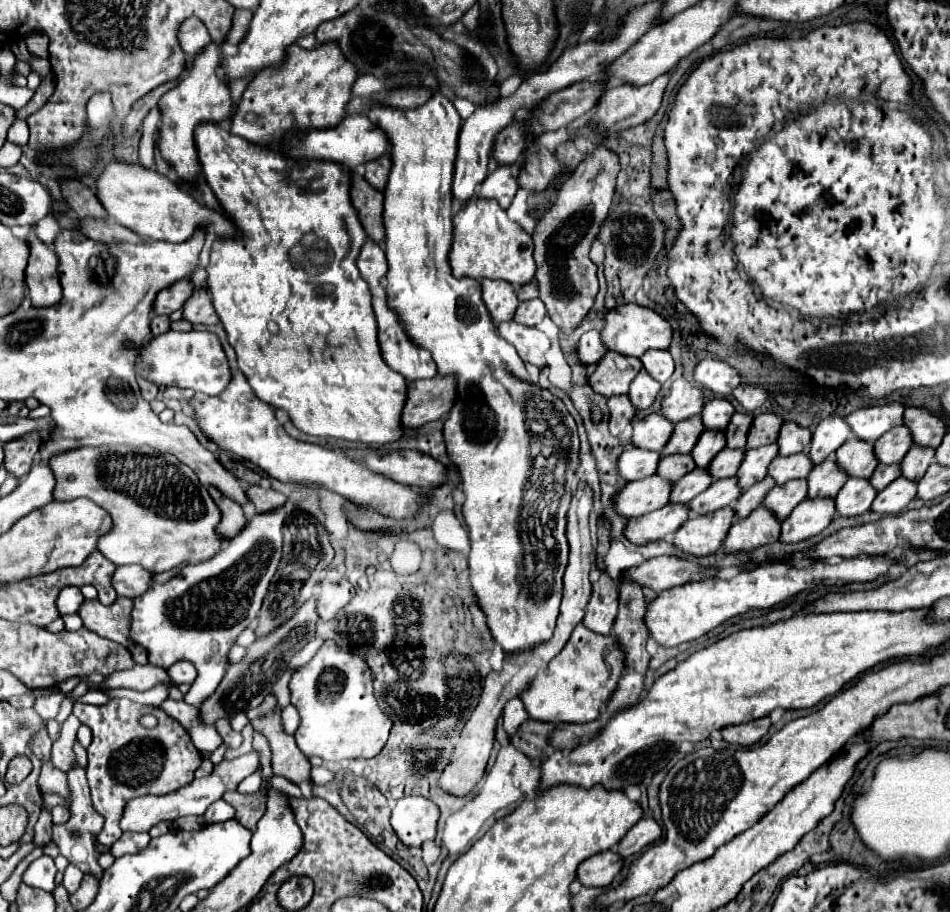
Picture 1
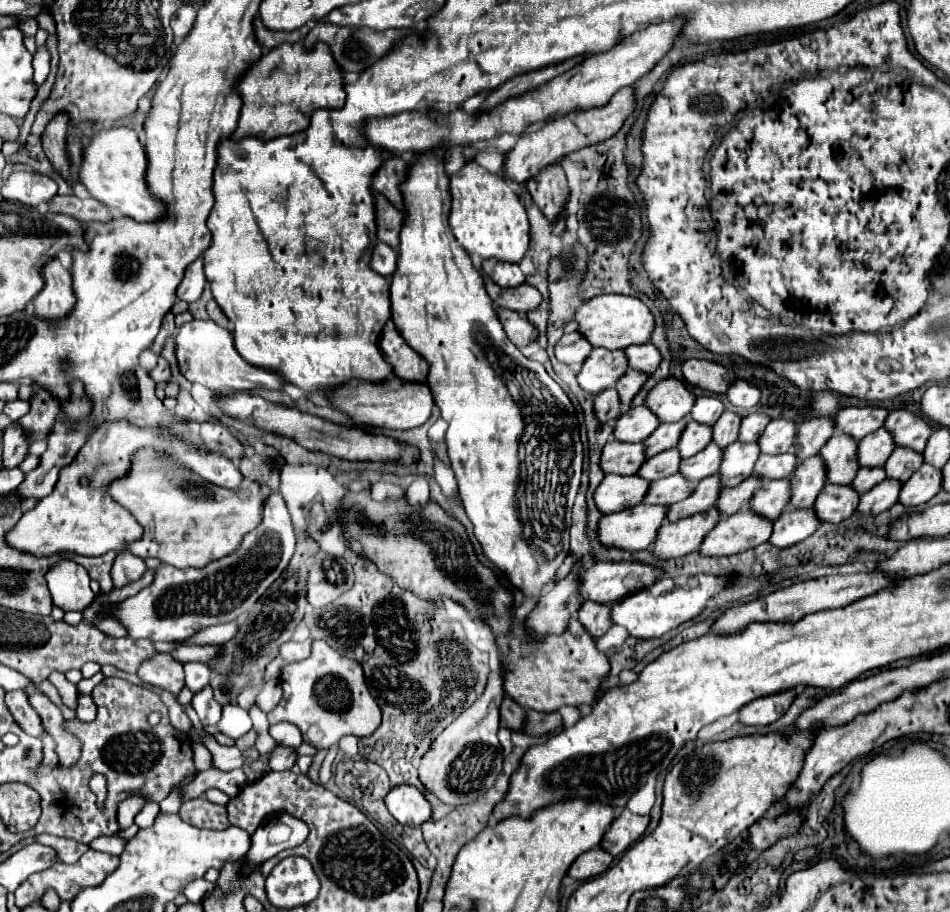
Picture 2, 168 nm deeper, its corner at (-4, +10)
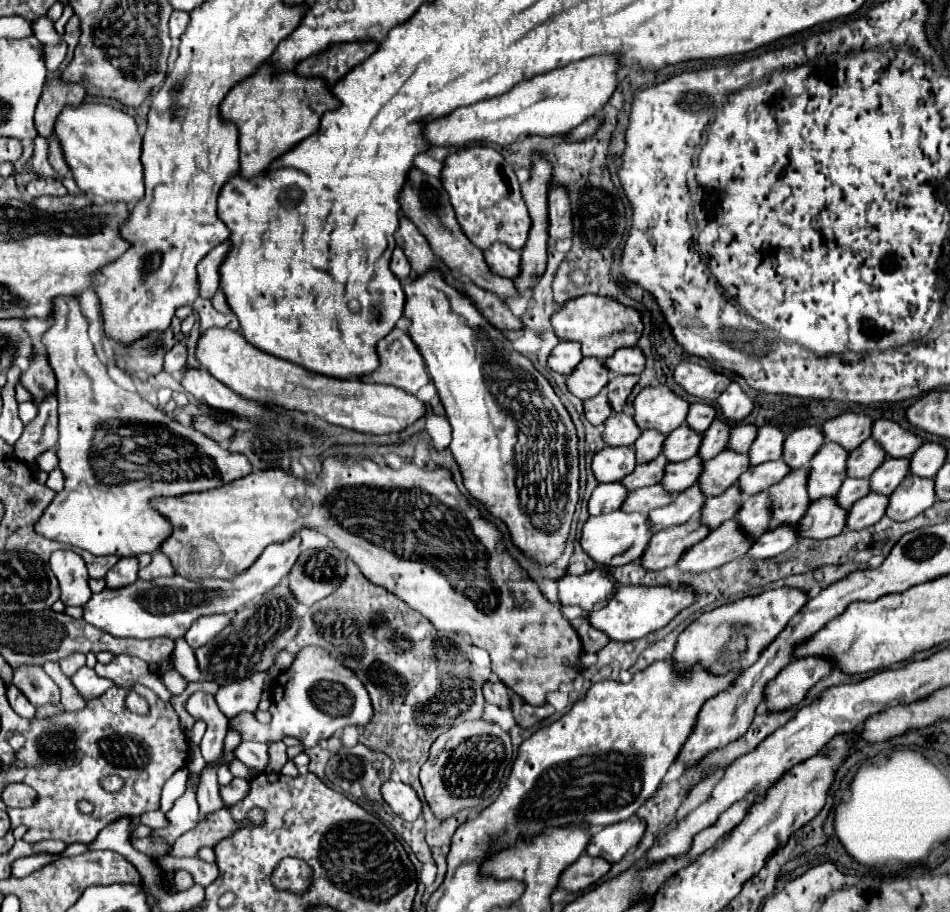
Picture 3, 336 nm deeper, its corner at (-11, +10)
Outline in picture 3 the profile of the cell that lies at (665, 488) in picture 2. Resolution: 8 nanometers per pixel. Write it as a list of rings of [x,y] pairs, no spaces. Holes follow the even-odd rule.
[[[652,485],[644,489],[636,489],[628,493],[628,501],[624,501],[624,511],[626,513],[648,513],[652,509],[664,507],[672,501],[672,495],[662,487],[662,485]]]

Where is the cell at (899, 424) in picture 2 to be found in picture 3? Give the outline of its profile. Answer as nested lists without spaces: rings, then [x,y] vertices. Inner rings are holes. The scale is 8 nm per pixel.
[[[888,419],[874,421],[872,439],[880,443],[880,447],[890,457],[910,457],[924,443],[918,435],[902,429],[898,423]]]

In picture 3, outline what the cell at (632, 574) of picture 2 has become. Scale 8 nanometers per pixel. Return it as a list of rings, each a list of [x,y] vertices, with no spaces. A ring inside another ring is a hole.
[[[598,569],[584,575],[564,575],[556,585],[562,605],[578,605],[584,611],[594,611],[594,605],[604,605],[614,593],[612,577]]]

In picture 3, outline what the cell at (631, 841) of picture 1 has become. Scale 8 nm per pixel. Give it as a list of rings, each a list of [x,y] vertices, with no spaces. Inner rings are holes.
[[[628,819],[622,823],[614,823],[590,835],[586,853],[590,857],[602,857],[608,863],[618,863],[628,849],[636,847],[644,835],[644,823],[638,819]]]

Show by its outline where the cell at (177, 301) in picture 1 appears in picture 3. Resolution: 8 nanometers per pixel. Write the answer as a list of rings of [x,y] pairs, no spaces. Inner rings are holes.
[[[224,241],[214,247],[208,257],[204,257],[198,265],[198,279],[200,279],[200,297],[212,299],[212,295],[220,289],[220,263],[224,261],[230,243]]]

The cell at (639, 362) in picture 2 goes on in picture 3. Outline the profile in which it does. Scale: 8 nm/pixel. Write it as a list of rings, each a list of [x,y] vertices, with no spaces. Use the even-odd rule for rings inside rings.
[[[638,347],[618,349],[612,357],[604,359],[604,365],[618,375],[638,375],[644,369],[644,355]]]

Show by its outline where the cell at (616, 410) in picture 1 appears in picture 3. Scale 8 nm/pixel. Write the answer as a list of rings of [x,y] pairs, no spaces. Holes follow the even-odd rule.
[[[604,391],[598,393],[596,397],[584,401],[584,415],[592,425],[602,425],[610,413],[612,413],[612,407],[610,407]]]

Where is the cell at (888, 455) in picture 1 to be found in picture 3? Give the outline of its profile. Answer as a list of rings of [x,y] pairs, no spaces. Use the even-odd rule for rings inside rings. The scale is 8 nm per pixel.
[[[872,439],[864,441],[864,445],[860,445],[860,449],[854,449],[848,455],[848,477],[854,479],[868,479],[874,469],[880,465],[880,461],[884,461],[886,453],[884,449],[880,449],[880,445]]]

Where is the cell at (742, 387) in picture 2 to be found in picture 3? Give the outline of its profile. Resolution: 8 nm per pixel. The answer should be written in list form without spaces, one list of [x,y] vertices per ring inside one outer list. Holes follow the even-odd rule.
[[[730,383],[728,389],[716,399],[716,407],[728,421],[742,421],[752,411],[752,399],[740,389],[738,383]]]

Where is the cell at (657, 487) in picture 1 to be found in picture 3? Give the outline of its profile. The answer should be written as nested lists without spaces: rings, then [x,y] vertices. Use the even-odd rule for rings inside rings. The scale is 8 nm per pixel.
[[[600,483],[588,501],[588,513],[590,515],[612,513],[612,511],[620,509],[626,495],[628,495],[628,491],[620,483],[612,483],[612,485]]]

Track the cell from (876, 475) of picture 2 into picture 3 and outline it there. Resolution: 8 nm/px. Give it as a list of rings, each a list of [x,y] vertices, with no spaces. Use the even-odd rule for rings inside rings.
[[[844,479],[844,485],[840,487],[840,493],[836,495],[836,501],[844,505],[844,509],[850,509],[858,499],[870,493],[868,479]]]

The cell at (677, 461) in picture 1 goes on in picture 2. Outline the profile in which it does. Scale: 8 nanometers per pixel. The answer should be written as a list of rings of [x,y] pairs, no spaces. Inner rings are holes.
[[[669,449],[665,453],[649,457],[649,461],[641,465],[637,475],[641,475],[647,481],[657,481],[669,475],[675,475],[679,471],[679,463],[681,463],[681,455],[677,453],[677,449]]]

